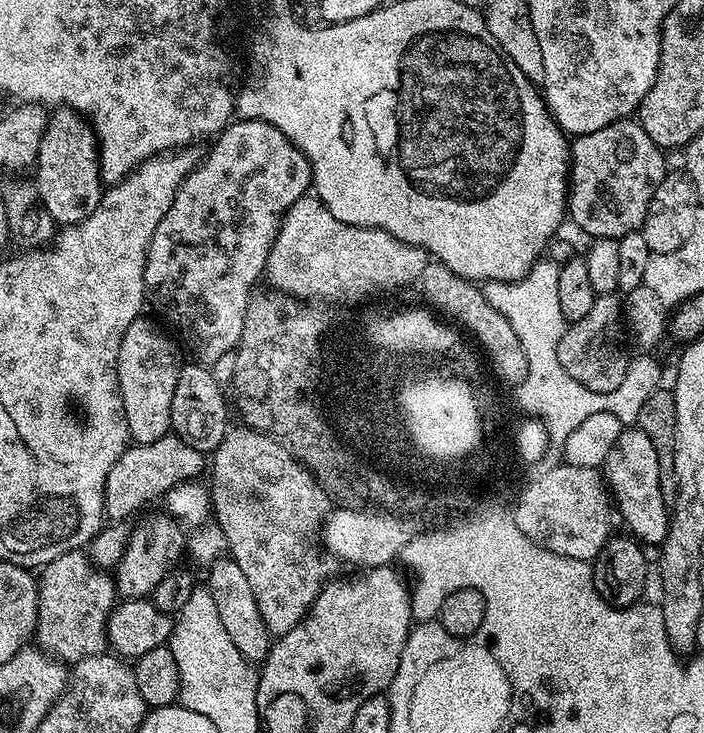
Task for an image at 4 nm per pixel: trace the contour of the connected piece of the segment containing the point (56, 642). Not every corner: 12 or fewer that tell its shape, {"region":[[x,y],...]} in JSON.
{"region":[[77,550],[43,565],[34,640],[105,655],[115,579]]}

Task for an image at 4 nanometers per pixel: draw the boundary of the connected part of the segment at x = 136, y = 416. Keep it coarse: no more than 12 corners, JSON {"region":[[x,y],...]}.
{"region":[[155,319],[130,322],[116,359],[126,431],[138,444],[172,427],[182,367]]}

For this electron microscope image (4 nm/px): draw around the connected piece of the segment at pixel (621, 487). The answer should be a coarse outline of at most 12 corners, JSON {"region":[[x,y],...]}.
{"region":[[621,429],[602,472],[629,533],[661,545],[670,510],[657,451]]}

